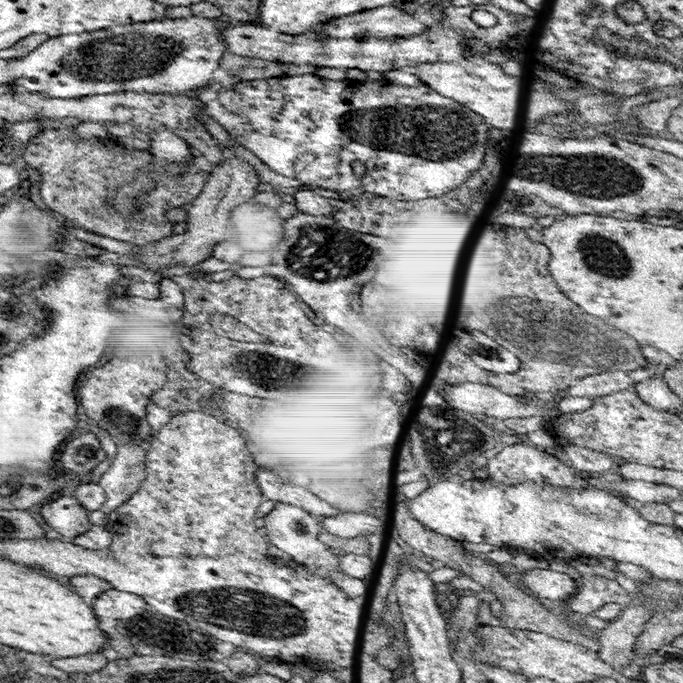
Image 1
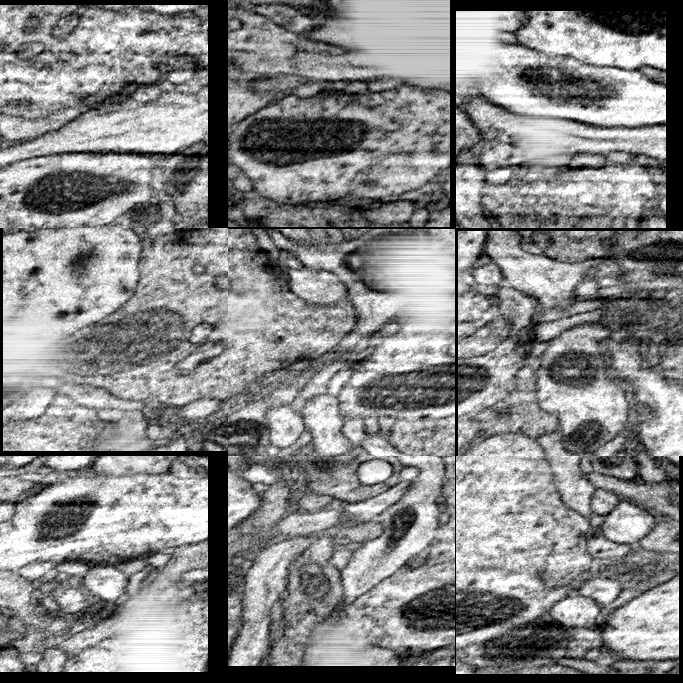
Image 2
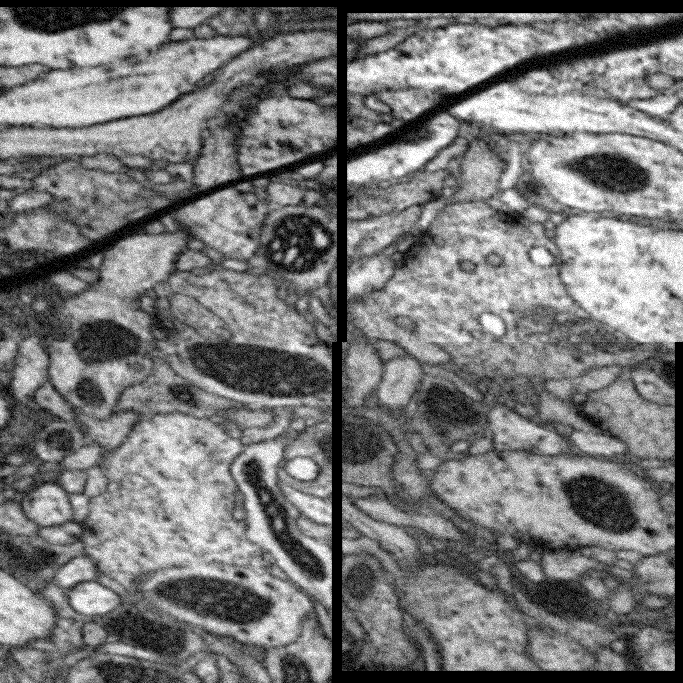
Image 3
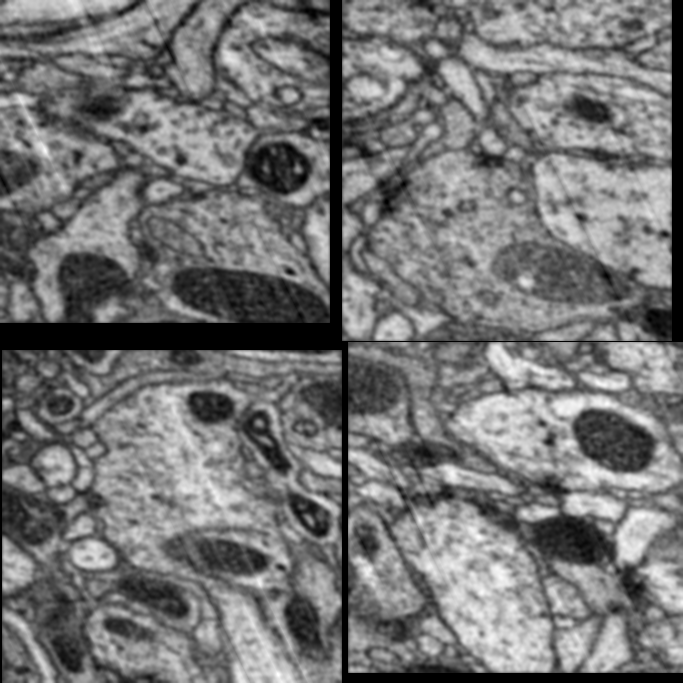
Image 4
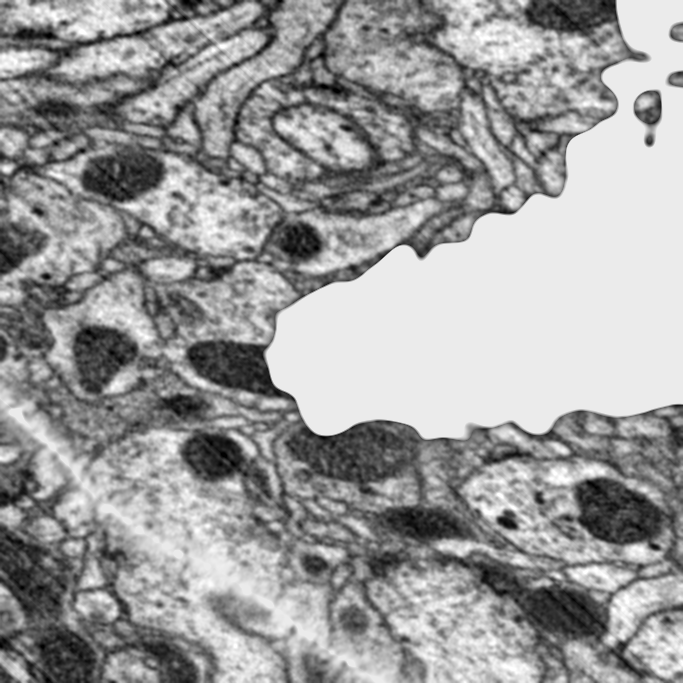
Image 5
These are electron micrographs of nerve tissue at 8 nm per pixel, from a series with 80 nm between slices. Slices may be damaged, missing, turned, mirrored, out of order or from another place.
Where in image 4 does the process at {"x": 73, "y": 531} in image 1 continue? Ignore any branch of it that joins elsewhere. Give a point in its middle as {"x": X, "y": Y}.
{"x": 55, "y": 465}

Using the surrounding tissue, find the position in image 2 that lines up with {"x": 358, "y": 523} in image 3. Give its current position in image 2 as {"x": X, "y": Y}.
{"x": 322, "y": 536}

